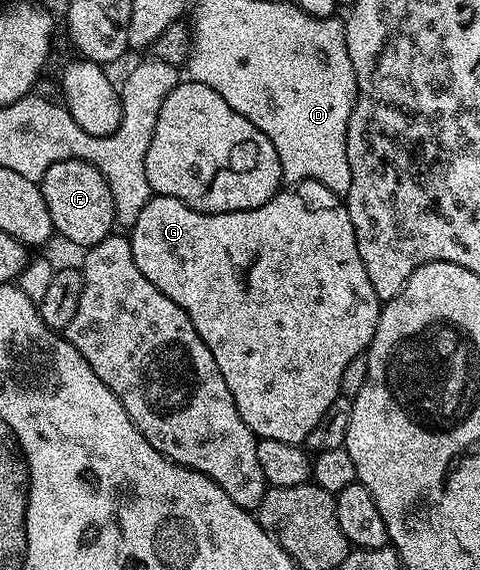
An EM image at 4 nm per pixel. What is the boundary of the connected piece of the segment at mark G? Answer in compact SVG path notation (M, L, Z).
M299 181L287 189L290 189L287 193L275 193L268 203L260 207L235 213L201 213L175 197L154 195L144 211L136 215L136 223L129 226L128 236L132 259L136 259L140 275L144 275L144 279L148 279L156 291L164 291L172 303L186 312L188 319L192 319L192 327L196 327L200 339L204 339L208 351L212 351L212 359L216 359L216 367L220 367L220 375L224 375L224 383L228 383L228 391L232 391L240 419L244 419L246 426L259 439L280 439L280 443L302 445L308 431L316 427L320 415L324 415L324 411L328 411L328 407L332 407L332 403L342 393L344 367L348 367L352 359L363 356L369 349L370 340L376 335L376 323L382 314L382 305L376 291L372 291L372 279L368 279L368 271L364 271L364 263L356 247L356 231L352 227L350 210L346 208L343 198L319 181Z

